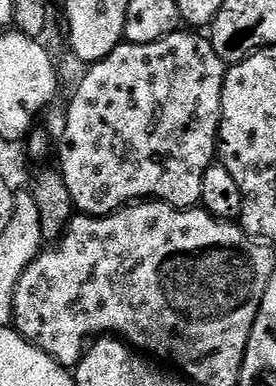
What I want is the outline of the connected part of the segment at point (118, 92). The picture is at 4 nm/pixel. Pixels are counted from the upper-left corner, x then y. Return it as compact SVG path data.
M178 30L146 44L122 42L115 50L99 62L88 65L84 69L85 77L77 84L73 97L69 100L69 109L65 112L65 129L61 132L61 164L59 171L66 180L74 205L82 213L91 216L107 216L118 208L144 197L156 194L177 206L193 206L200 201L203 174L214 163L219 152L221 135L221 103L223 102L223 86L227 61L215 50L212 39L208 35L200 36L197 30Z

